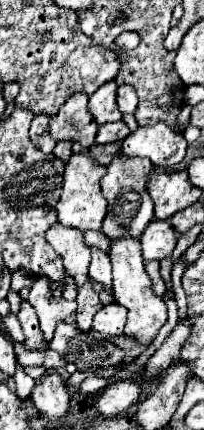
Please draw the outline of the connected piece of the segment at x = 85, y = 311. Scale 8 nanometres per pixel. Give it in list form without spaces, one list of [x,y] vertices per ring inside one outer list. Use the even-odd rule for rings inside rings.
[[[86,283],[78,289],[78,297],[76,297],[76,303],[78,303],[78,309],[74,313],[74,321],[76,321],[76,327],[80,331],[90,331],[90,325],[92,325],[92,317],[94,313],[100,311],[102,303],[98,301],[98,293],[92,291],[92,285]]]

